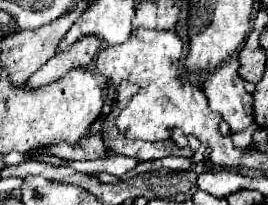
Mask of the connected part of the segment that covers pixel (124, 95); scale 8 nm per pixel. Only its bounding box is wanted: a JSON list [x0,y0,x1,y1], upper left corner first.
[116,82,138,109]

